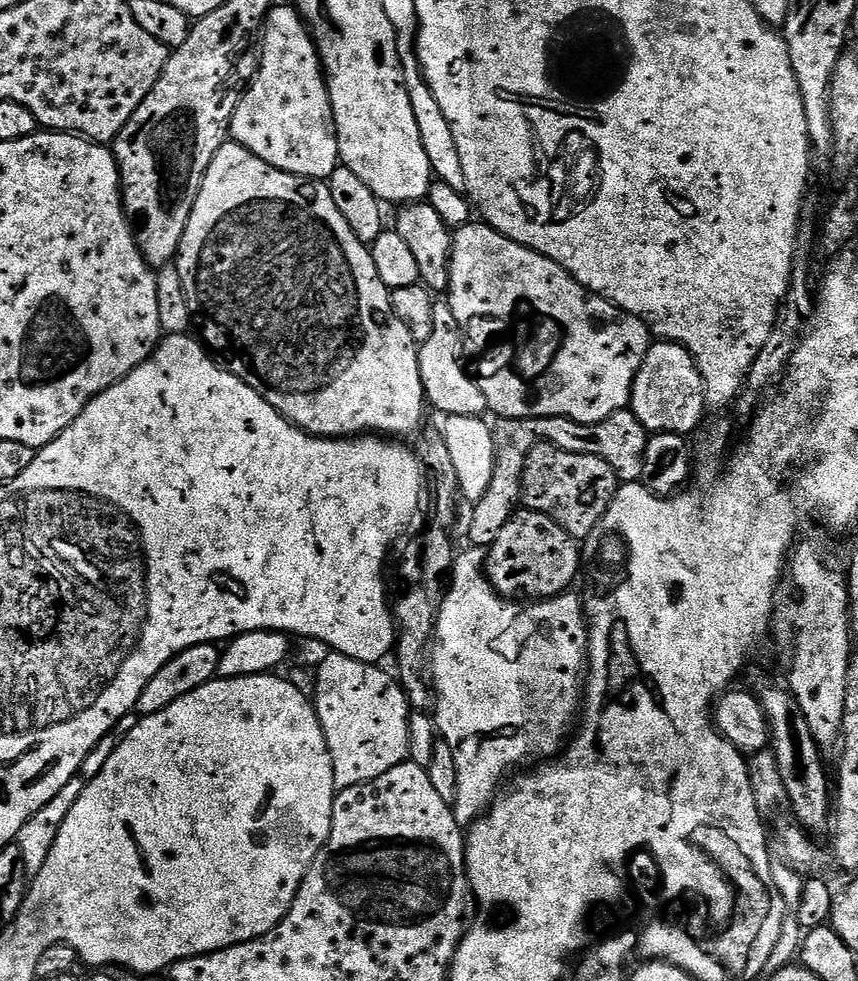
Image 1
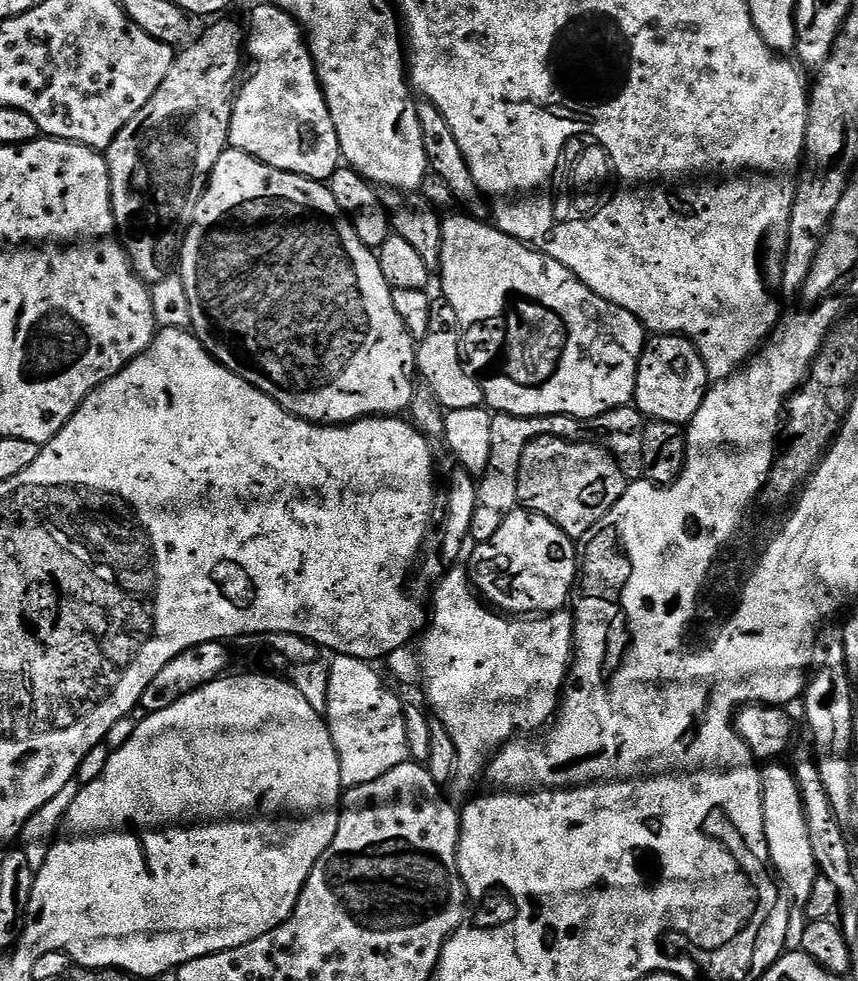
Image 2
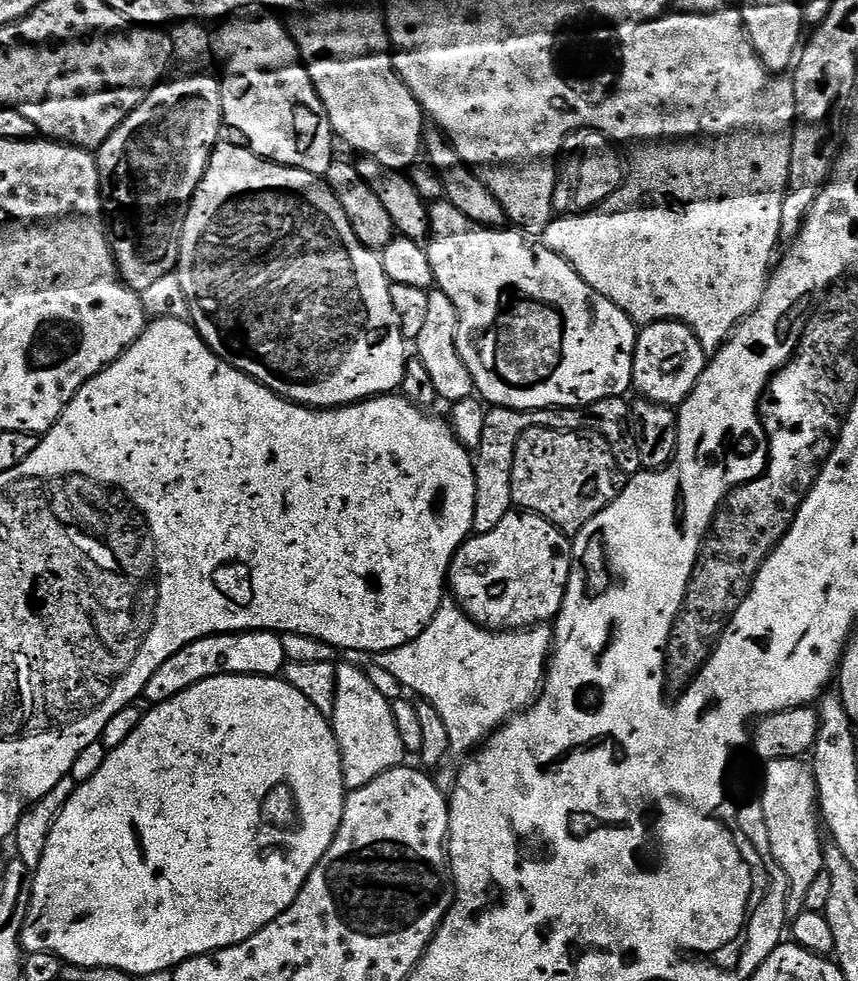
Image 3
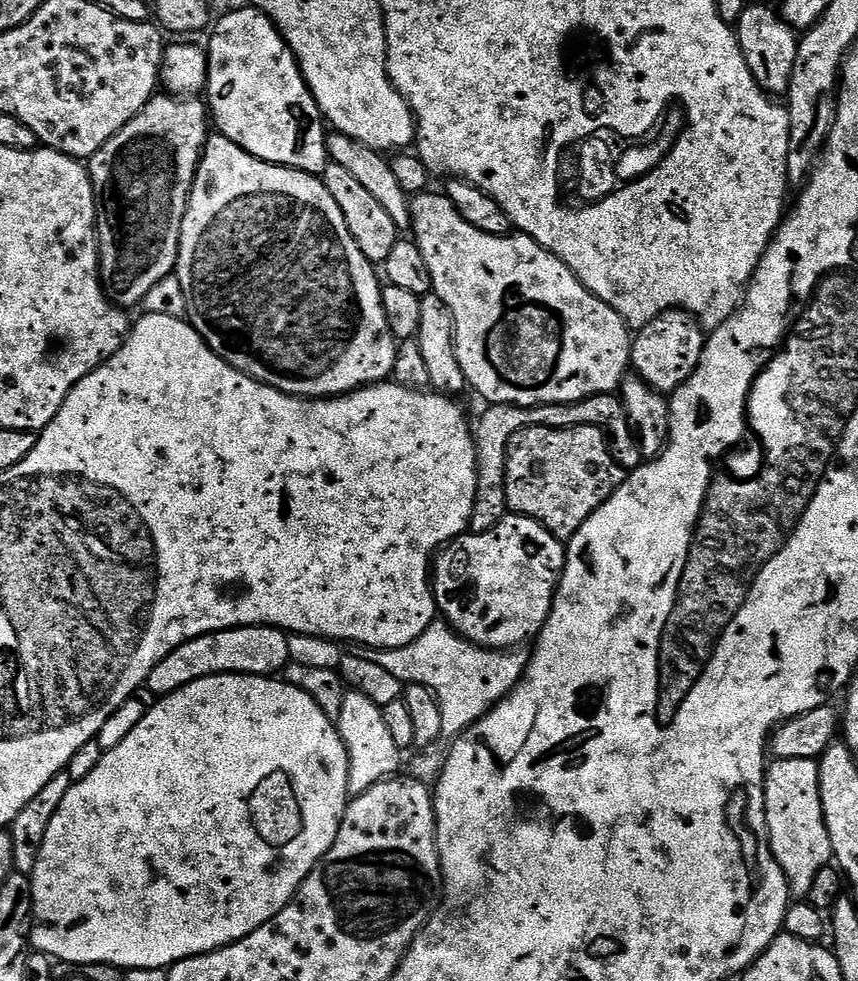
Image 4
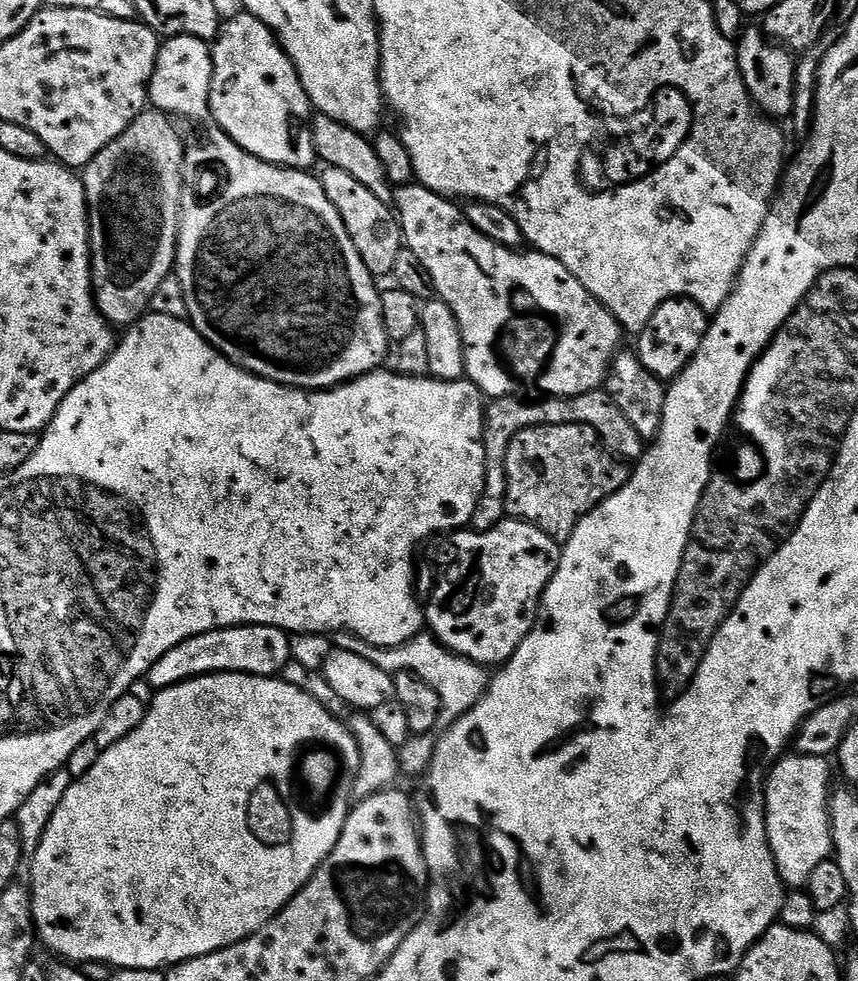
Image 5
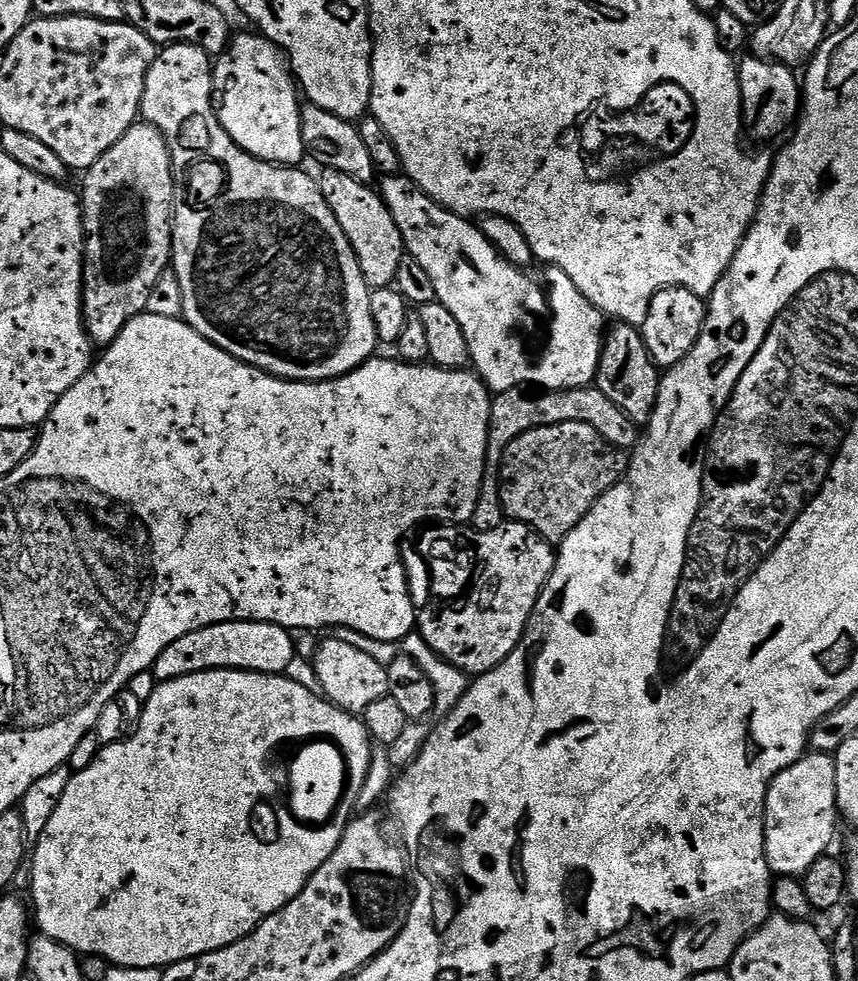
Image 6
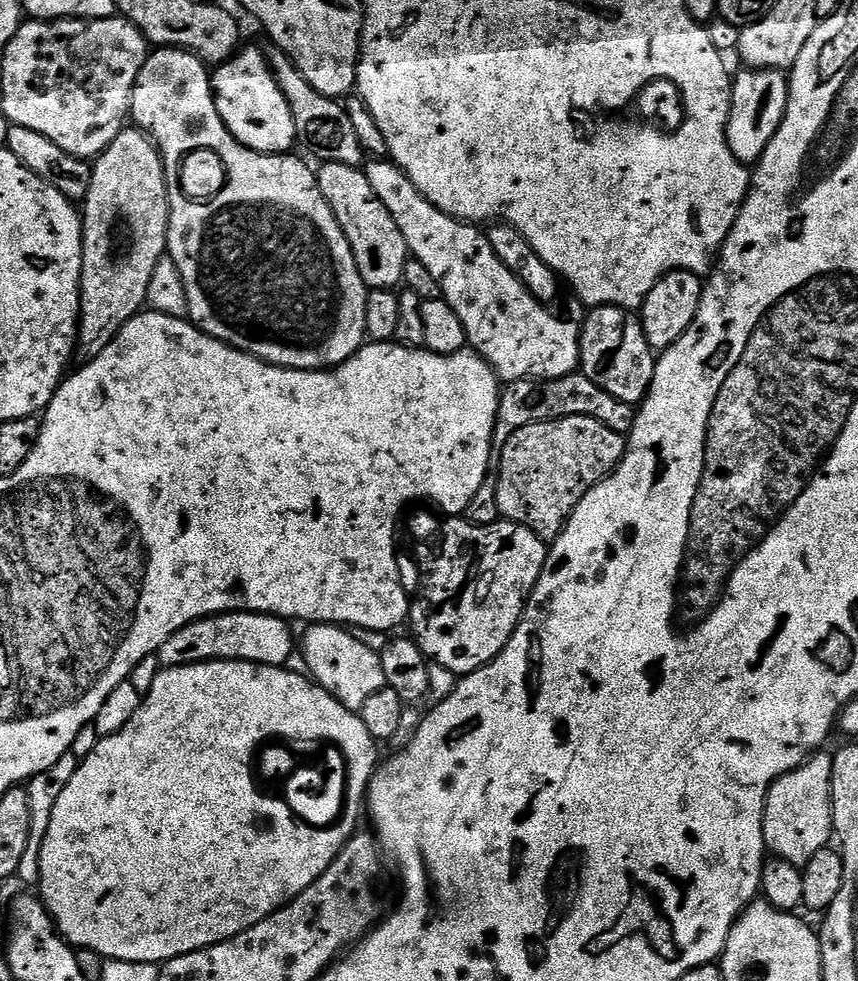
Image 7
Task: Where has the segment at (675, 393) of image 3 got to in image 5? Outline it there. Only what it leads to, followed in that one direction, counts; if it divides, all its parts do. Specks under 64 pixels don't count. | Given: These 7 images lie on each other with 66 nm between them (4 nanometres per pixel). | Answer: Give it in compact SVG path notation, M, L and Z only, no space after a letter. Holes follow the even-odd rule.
M673 298L662 302L658 310L646 322L646 326L638 334L640 340L634 345L634 351L639 356L642 366L663 382L671 382L676 379L682 370L698 354L698 350L704 341L704 335L708 333L710 323L709 313L703 312L692 300Z

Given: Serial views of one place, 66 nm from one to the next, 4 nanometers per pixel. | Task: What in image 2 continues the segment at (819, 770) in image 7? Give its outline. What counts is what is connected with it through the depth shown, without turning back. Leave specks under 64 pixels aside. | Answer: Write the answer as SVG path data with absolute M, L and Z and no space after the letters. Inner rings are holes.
M768 762L759 769L762 810L764 811L764 840L768 844L768 858L775 875L782 881L793 917L804 914L803 904L810 898L810 890L818 875L814 850L810 850L809 831L806 830L802 798L791 771L784 765Z

